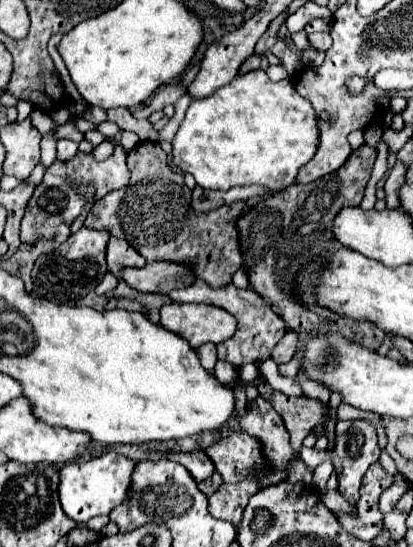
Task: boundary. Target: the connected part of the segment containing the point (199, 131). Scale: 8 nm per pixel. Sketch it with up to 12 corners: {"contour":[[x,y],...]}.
{"contour":[[290,79],[192,101],[174,163],[206,189],[282,191],[320,145]]}

